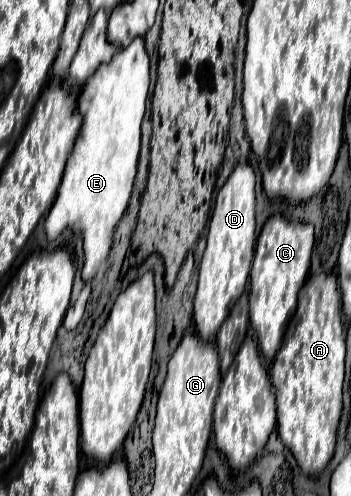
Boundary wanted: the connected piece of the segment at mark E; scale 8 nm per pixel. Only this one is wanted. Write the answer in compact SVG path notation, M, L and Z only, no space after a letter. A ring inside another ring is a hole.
M134 38L130 46L120 48L108 64L102 64L98 68L98 72L84 84L84 90L78 98L78 112L82 116L80 134L70 152L70 158L62 176L62 184L58 188L58 198L44 226L46 226L46 234L50 242L56 240L68 228L82 234L84 254L86 254L84 270L82 270L84 282L90 282L94 274L98 272L100 264L108 258L116 226L122 220L128 208L130 196L132 196L134 178L138 172L138 158L140 158L140 124L146 112L148 88L150 88L150 58L144 50L144 38Z

